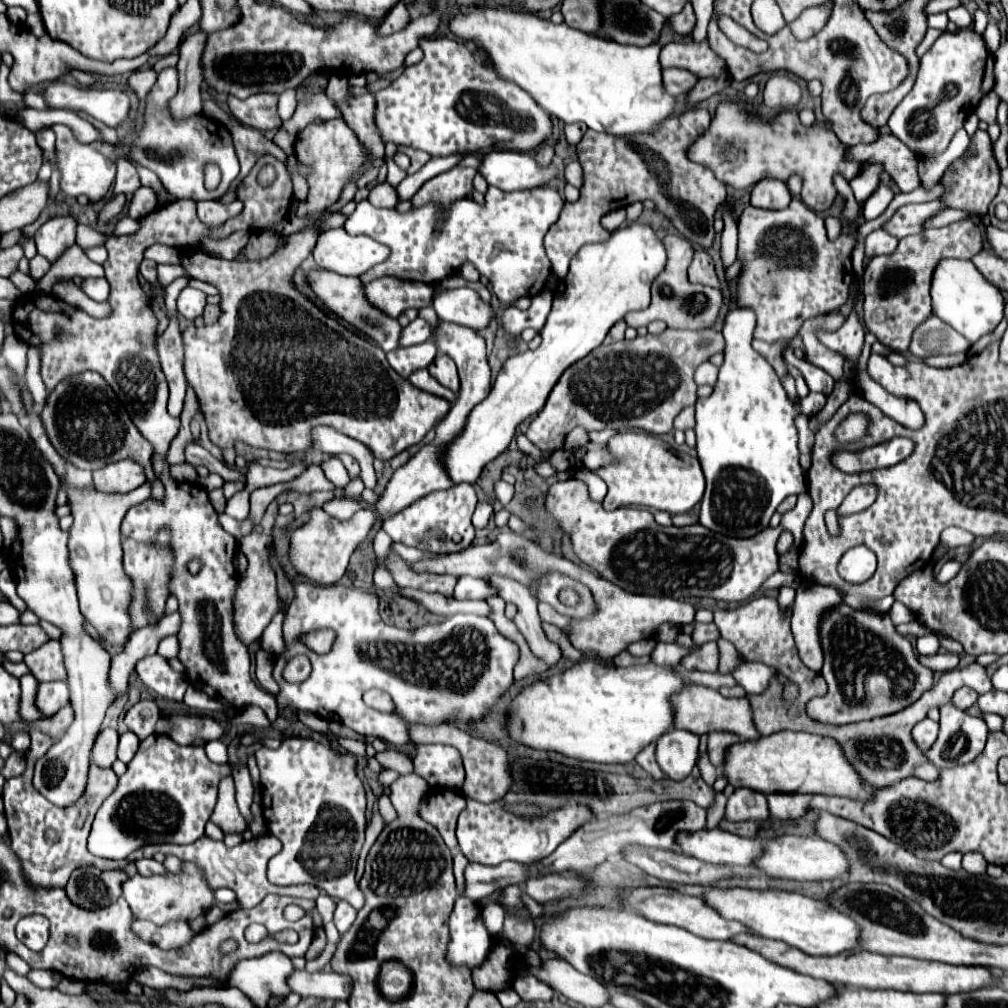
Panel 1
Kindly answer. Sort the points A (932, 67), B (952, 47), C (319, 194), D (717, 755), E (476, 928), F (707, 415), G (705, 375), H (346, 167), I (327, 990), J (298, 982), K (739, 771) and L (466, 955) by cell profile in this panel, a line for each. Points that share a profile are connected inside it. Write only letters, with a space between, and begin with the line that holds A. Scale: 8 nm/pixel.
A B
C H
D
E L
F
G
I J
K

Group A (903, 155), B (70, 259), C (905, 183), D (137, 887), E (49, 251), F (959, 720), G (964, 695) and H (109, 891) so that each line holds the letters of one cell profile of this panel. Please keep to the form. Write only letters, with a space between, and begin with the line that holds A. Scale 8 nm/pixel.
A C
B
D
E
F
G
H

